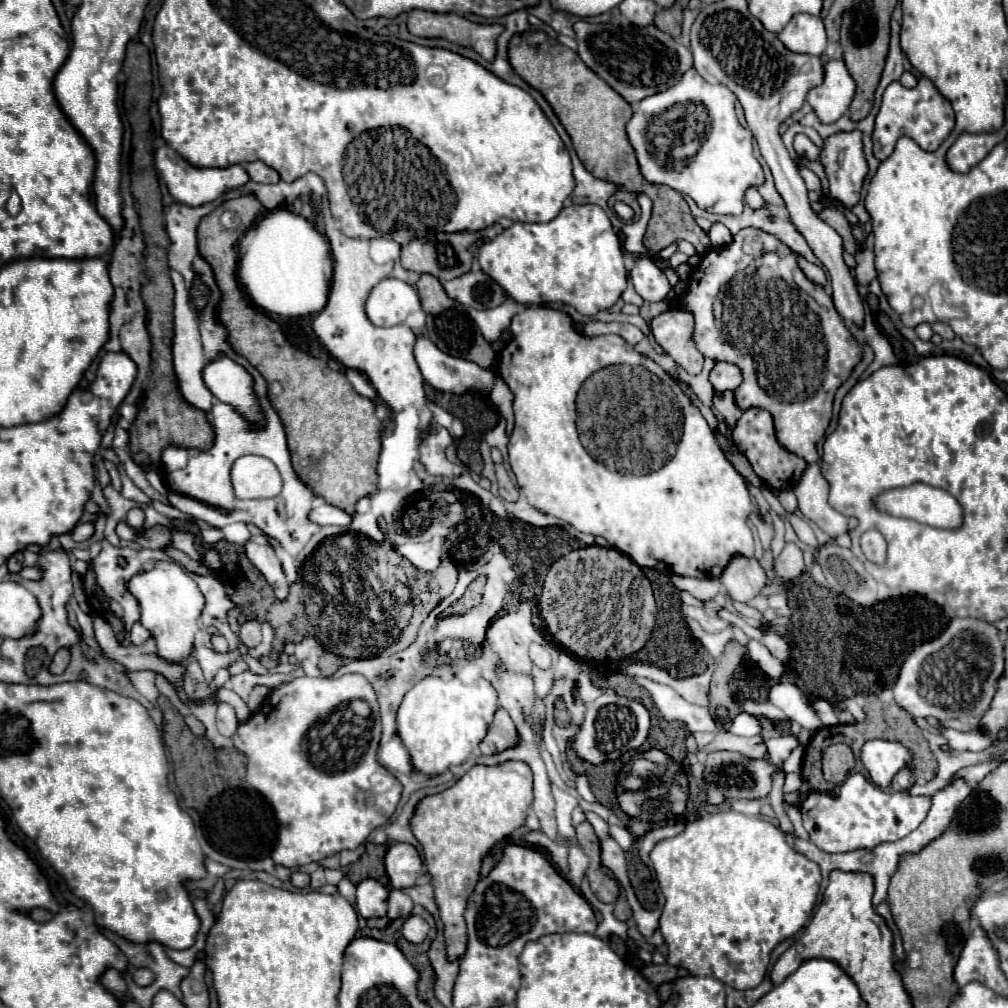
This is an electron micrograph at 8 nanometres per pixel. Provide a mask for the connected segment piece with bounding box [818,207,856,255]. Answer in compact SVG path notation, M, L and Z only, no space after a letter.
M826 207L818 215L820 215L820 219L824 219L828 225L832 225L840 233L840 237L844 241L844 251L850 253L850 255L854 255L856 253L856 241L854 241L854 235L852 235L852 229L850 229L848 219L840 211L836 211L834 207Z

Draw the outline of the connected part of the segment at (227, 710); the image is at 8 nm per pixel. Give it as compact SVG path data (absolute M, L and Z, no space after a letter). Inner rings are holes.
M218 703L218 715L216 715L216 725L218 725L218 731L224 735L224 737L232 737L238 729L238 719L236 719L236 713L230 705L224 705L224 703Z

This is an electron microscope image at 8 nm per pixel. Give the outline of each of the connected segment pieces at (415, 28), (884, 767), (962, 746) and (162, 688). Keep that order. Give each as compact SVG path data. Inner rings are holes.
M408 11L408 31L418 37L444 37L458 45L472 47L486 61L496 57L496 39L504 31L500 23L472 23L458 13Z
M884 739L866 741L860 759L868 769L872 783L882 789L886 789L892 783L894 775L900 769L904 767L910 769L914 765L914 753L908 747L904 747L898 741L884 741Z
M926 719L932 727L936 727L940 731L940 735L948 741L948 745L956 751L982 751L982 749L988 749L988 747L994 747L998 745L1000 741L998 739L992 739L988 735L980 735L980 733L974 733L974 731L956 731L952 727L944 727L940 721L936 719Z
M156 675L156 687L158 687L158 691L162 693L162 695L166 695L178 709L188 709L180 699L178 699L178 695L176 695L176 689L172 689L172 685L162 677L162 675Z

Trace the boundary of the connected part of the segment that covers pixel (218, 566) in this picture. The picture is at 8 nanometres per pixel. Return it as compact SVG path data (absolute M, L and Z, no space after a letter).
M210 549L210 551L206 551L200 563L202 563L204 567L208 567L208 569L212 569L212 571L222 571L222 559L220 559L220 555L218 555L218 553L214 551L214 549Z

